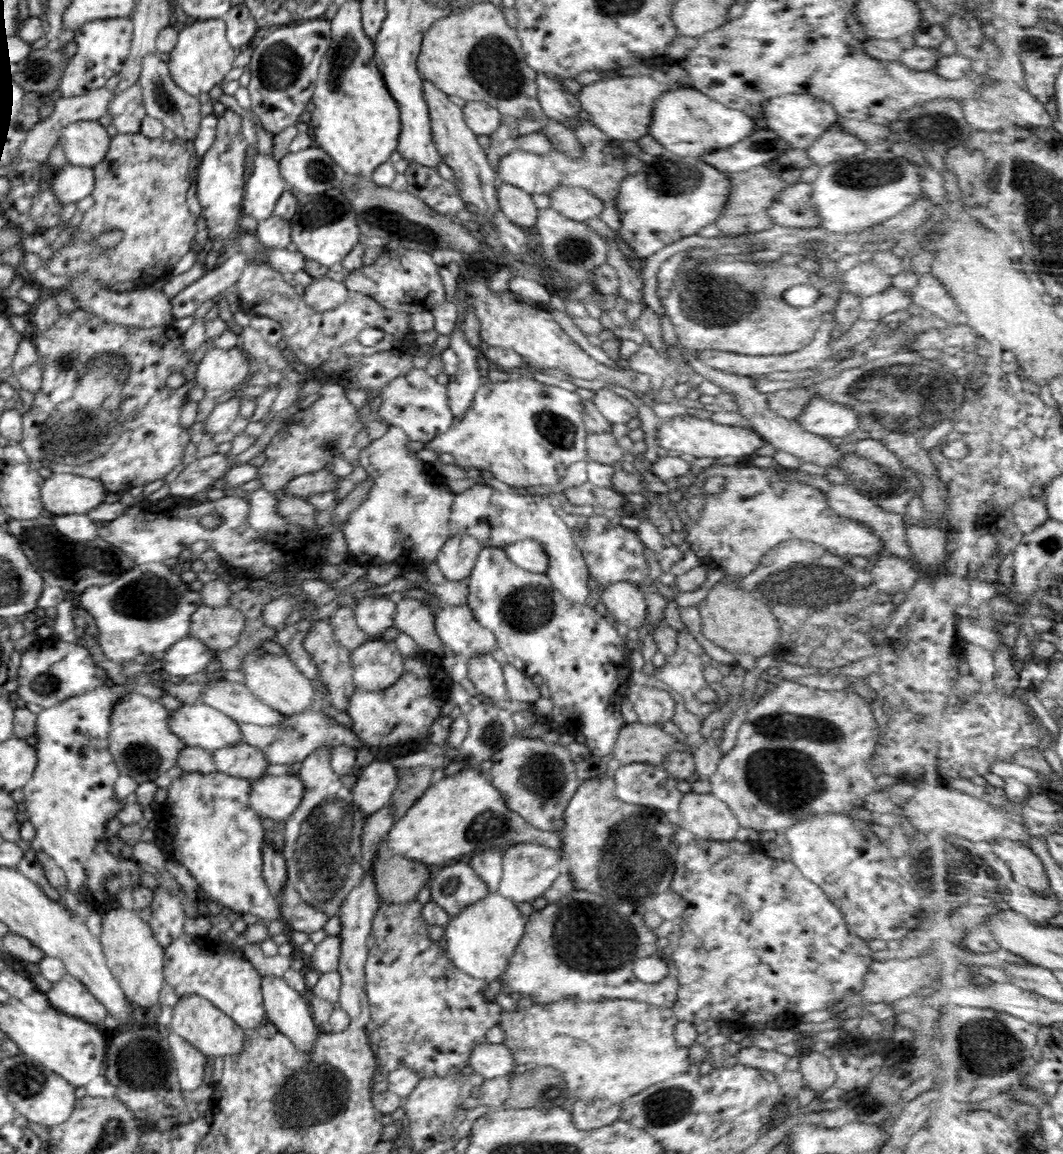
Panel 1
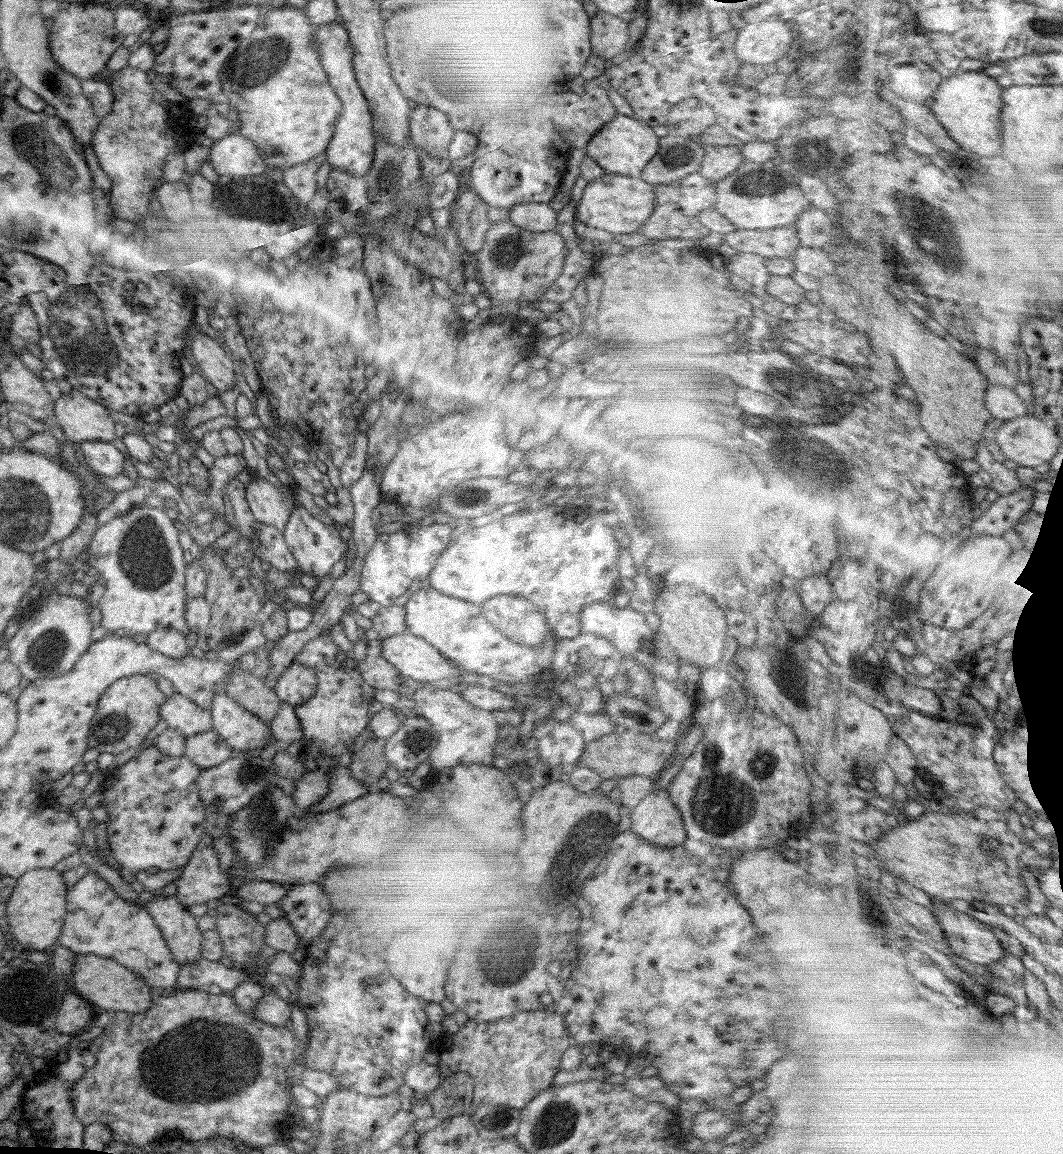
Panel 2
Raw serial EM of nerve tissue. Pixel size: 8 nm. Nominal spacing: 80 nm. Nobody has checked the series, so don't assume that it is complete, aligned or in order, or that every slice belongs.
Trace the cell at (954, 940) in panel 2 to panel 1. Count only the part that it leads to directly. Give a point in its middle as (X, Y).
(1029, 869)

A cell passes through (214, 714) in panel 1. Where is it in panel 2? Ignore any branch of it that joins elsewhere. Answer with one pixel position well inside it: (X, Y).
(182, 715)

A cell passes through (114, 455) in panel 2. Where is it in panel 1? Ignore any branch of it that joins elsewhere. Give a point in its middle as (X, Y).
(78, 527)

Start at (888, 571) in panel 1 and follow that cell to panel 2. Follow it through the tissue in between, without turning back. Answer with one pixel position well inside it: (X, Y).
(816, 593)

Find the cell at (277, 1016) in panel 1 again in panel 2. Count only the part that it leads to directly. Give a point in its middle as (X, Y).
(180, 928)

